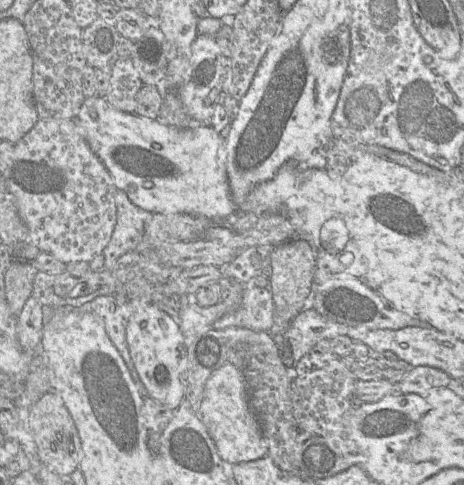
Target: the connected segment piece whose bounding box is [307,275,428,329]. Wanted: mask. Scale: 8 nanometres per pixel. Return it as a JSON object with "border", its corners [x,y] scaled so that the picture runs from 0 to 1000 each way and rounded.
{"border":[[[677,567],[662,633],[677,635],[688,647],[722,664],[793,678],[862,678],[881,670],[922,670],[849,637],[784,581],[763,575],[718,575],[681,584]]]}

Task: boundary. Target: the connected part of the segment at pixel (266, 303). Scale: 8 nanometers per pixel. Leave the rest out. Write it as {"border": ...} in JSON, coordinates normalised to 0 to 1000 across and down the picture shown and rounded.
{"border":[[[528,588],[517,635],[466,660],[459,676],[478,680],[496,674],[526,674],[582,685],[591,668],[593,631],[582,596]]]}

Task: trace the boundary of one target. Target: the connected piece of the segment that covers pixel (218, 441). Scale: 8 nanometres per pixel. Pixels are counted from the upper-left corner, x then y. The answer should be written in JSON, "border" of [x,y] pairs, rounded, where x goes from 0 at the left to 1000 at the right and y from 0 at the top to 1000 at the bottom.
{"border":[[[483,751],[446,784],[429,858],[481,951],[511,957],[580,938],[578,907],[541,839],[532,794],[519,767],[502,751]]]}

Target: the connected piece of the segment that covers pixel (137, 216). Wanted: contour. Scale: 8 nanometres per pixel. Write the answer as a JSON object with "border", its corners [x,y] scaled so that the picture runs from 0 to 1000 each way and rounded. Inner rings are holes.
{"border":[[[250,392],[250,460],[237,497],[222,515],[224,553],[241,559],[252,534],[302,505],[323,441],[289,423],[267,394]]]}

